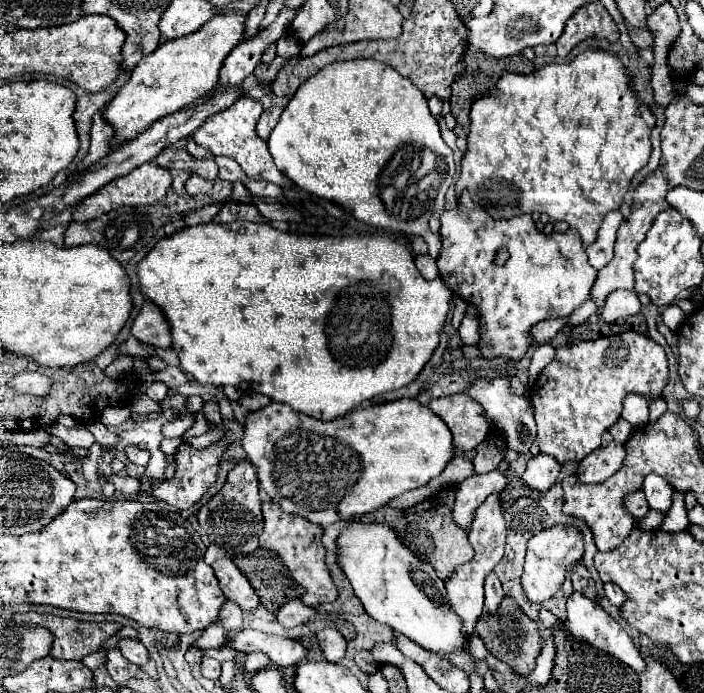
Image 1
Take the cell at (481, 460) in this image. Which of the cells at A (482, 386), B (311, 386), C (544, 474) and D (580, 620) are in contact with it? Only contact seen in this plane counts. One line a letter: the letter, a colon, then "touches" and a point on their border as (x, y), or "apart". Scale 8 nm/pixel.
A: touches (504, 437)
B: apart
C: apart
D: apart

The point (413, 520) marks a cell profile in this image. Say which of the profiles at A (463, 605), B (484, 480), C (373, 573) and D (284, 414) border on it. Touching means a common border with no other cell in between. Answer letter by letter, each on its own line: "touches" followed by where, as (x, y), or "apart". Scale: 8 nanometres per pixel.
A: touches (466, 562)
B: touches (452, 514)
C: touches (405, 544)
D: touches (373, 511)

